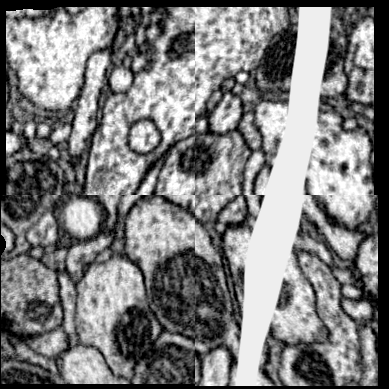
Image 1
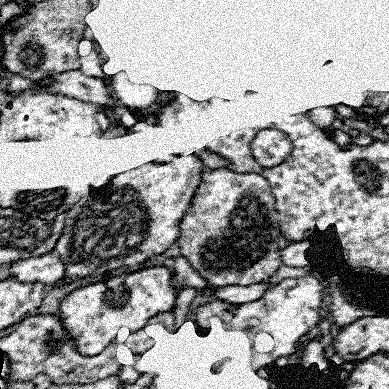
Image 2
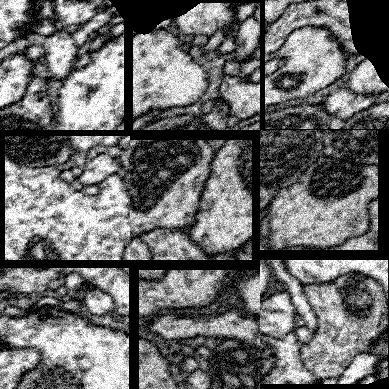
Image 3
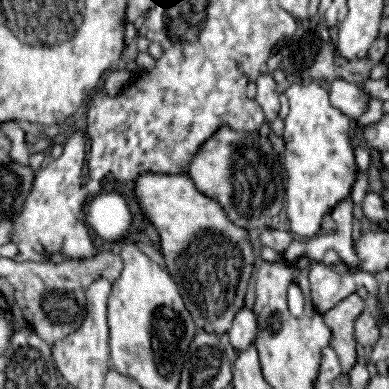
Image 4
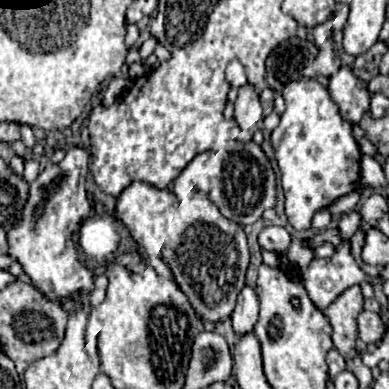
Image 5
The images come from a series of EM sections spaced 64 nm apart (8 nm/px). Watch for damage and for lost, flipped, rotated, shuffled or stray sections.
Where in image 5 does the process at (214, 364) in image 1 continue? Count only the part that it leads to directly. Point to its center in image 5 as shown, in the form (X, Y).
(245, 316)

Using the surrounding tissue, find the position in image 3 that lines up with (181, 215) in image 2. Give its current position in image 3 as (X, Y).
(212, 180)

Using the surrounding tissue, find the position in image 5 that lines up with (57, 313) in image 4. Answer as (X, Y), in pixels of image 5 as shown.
(33, 334)

